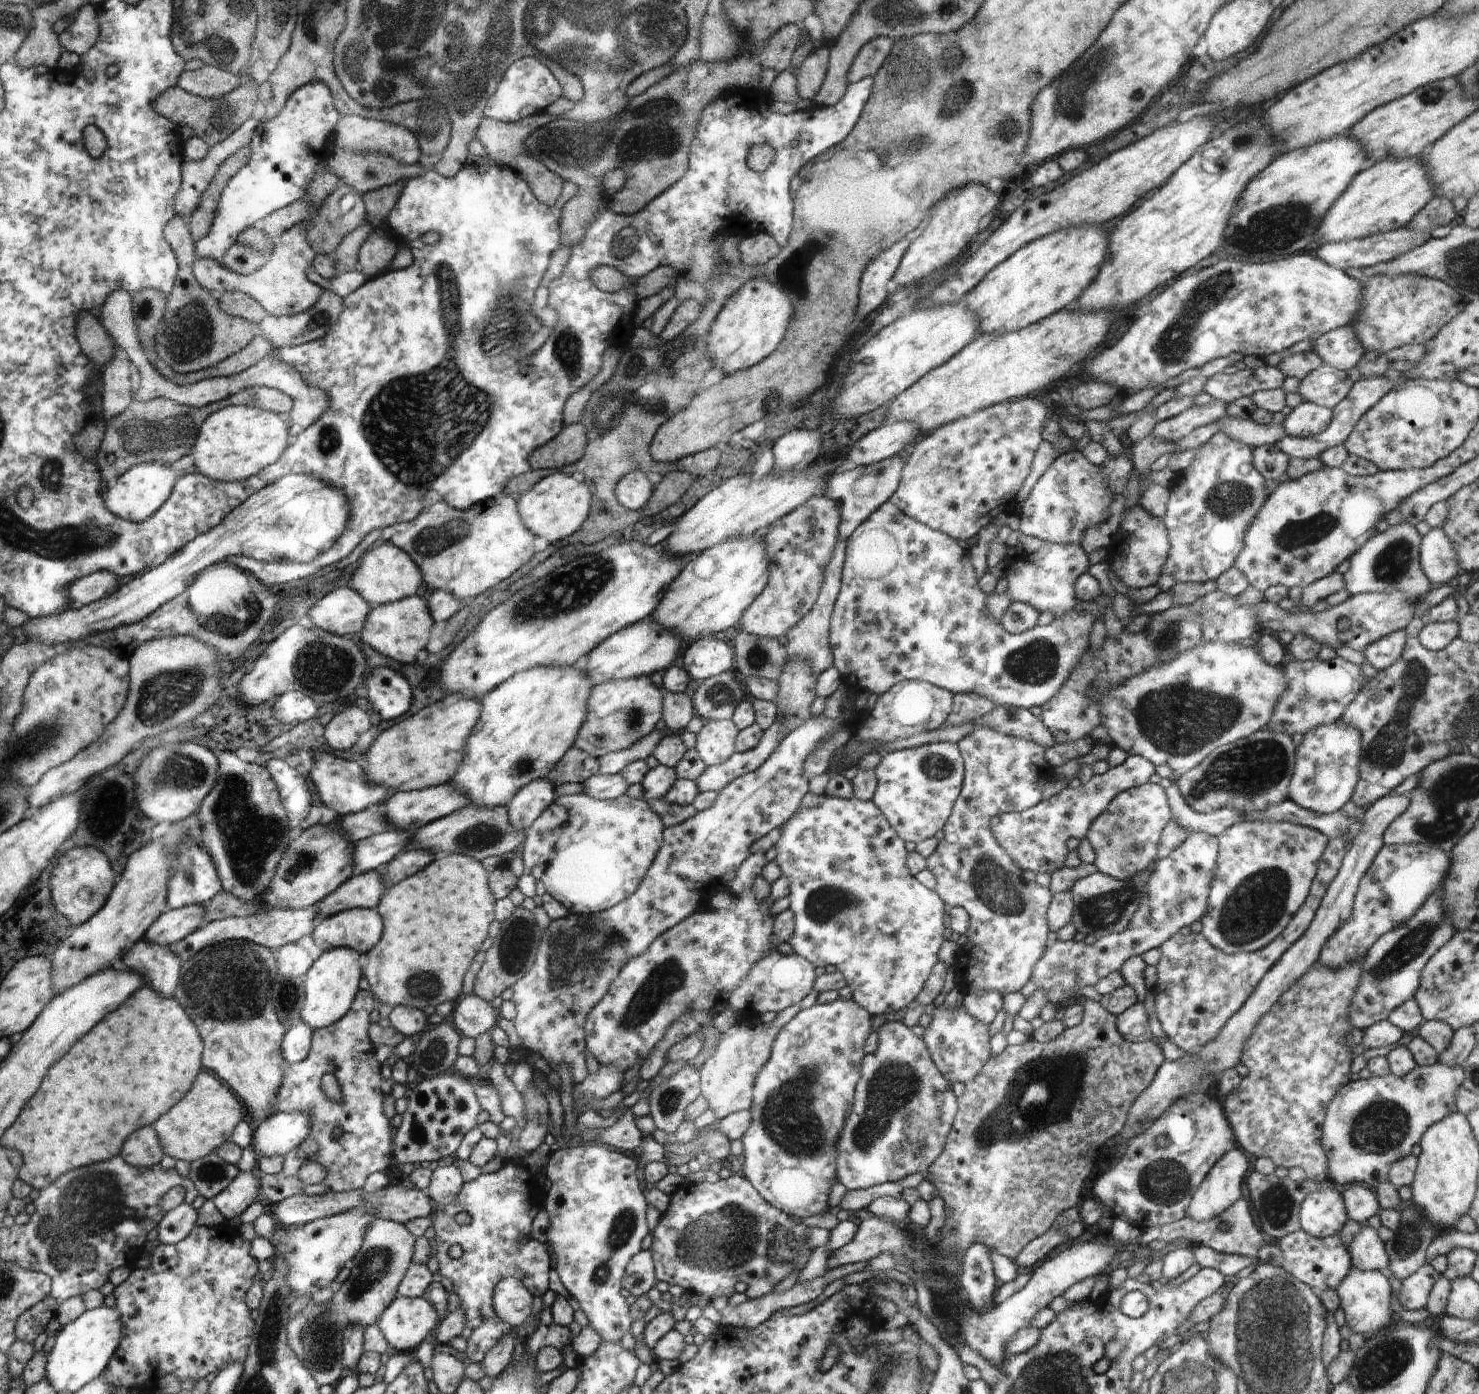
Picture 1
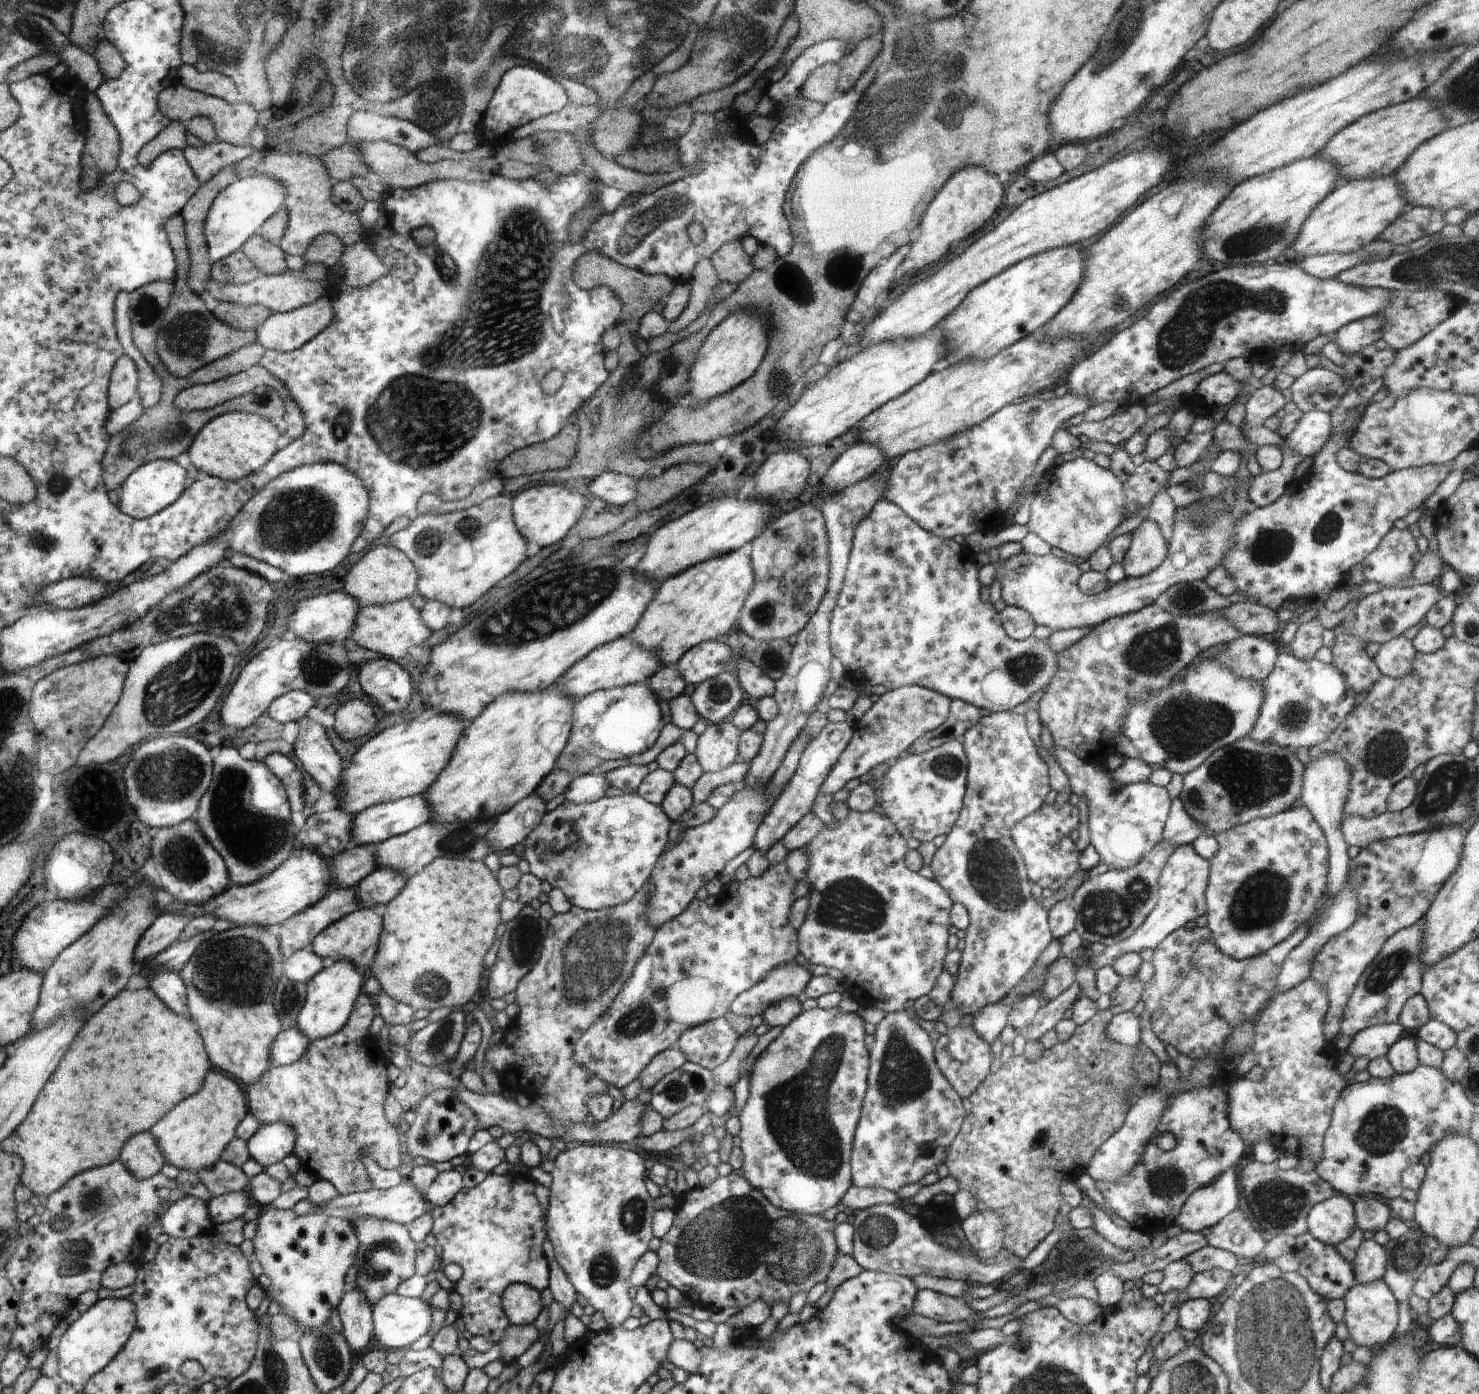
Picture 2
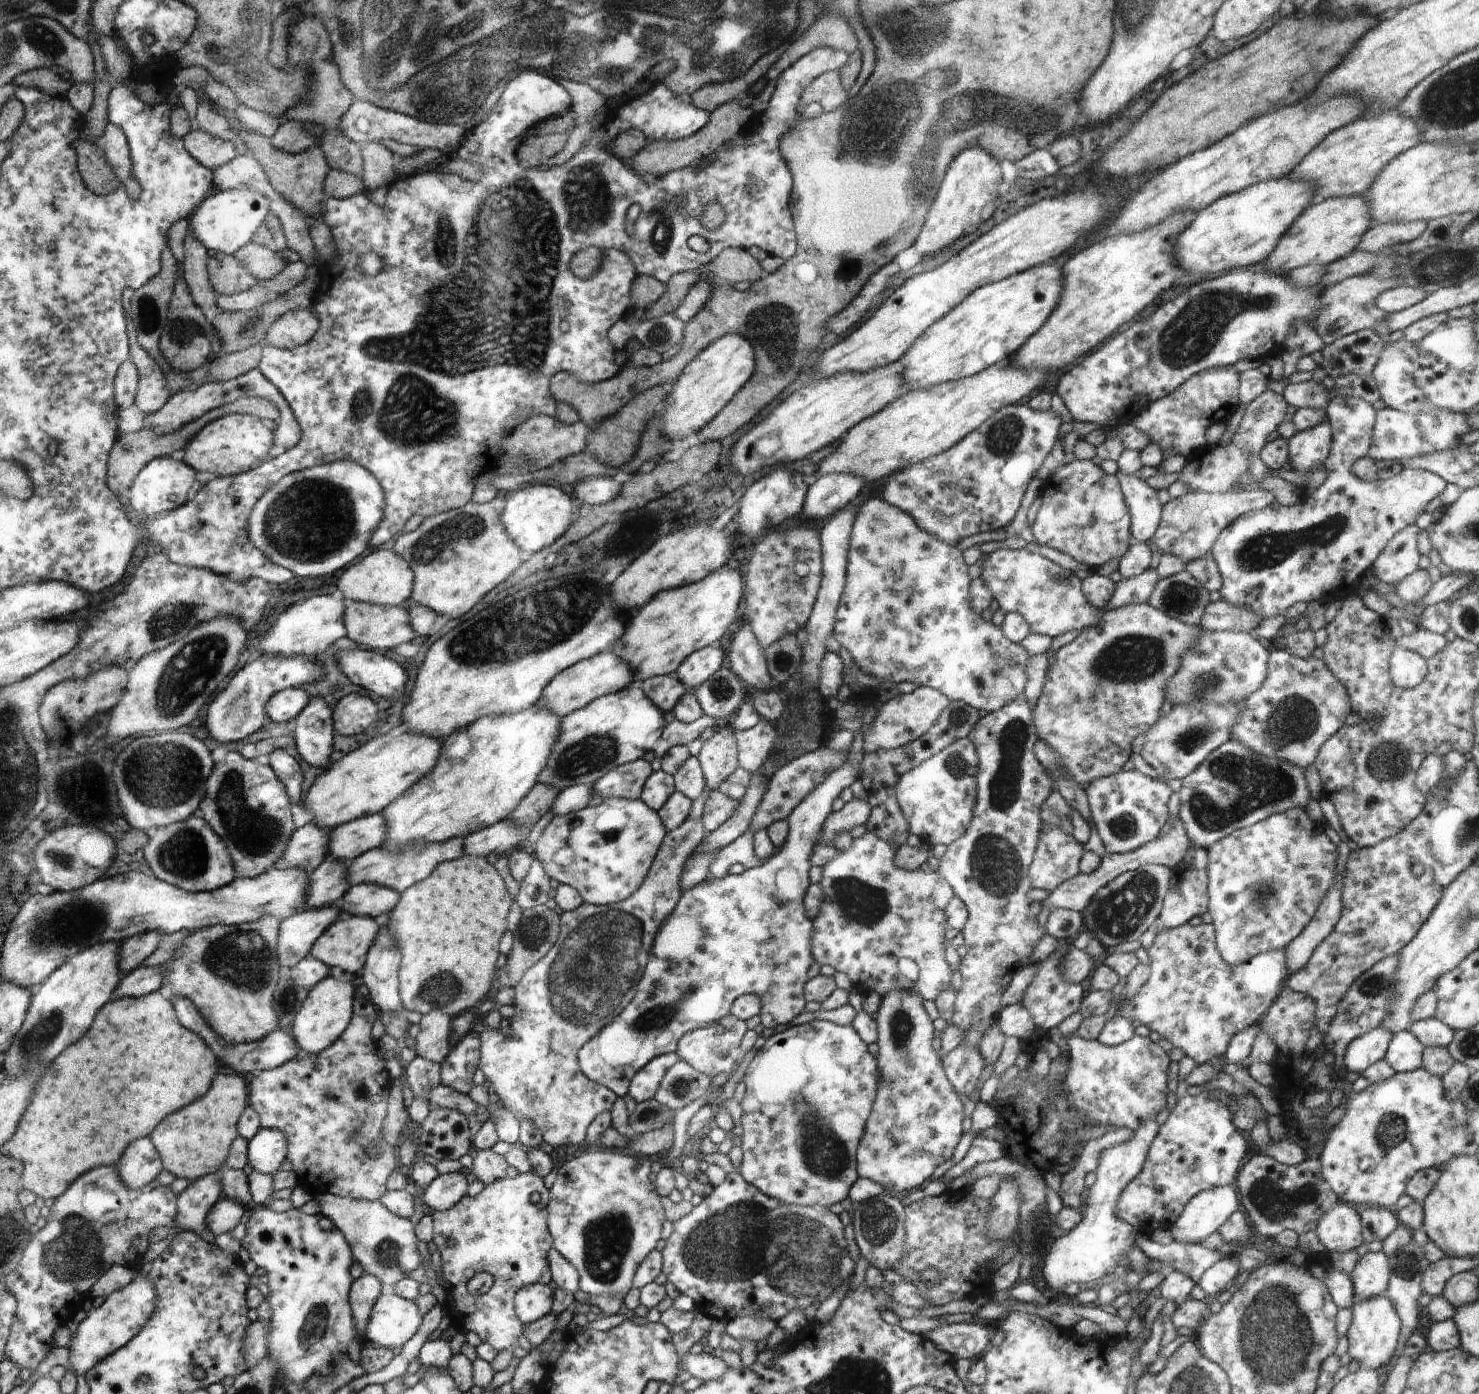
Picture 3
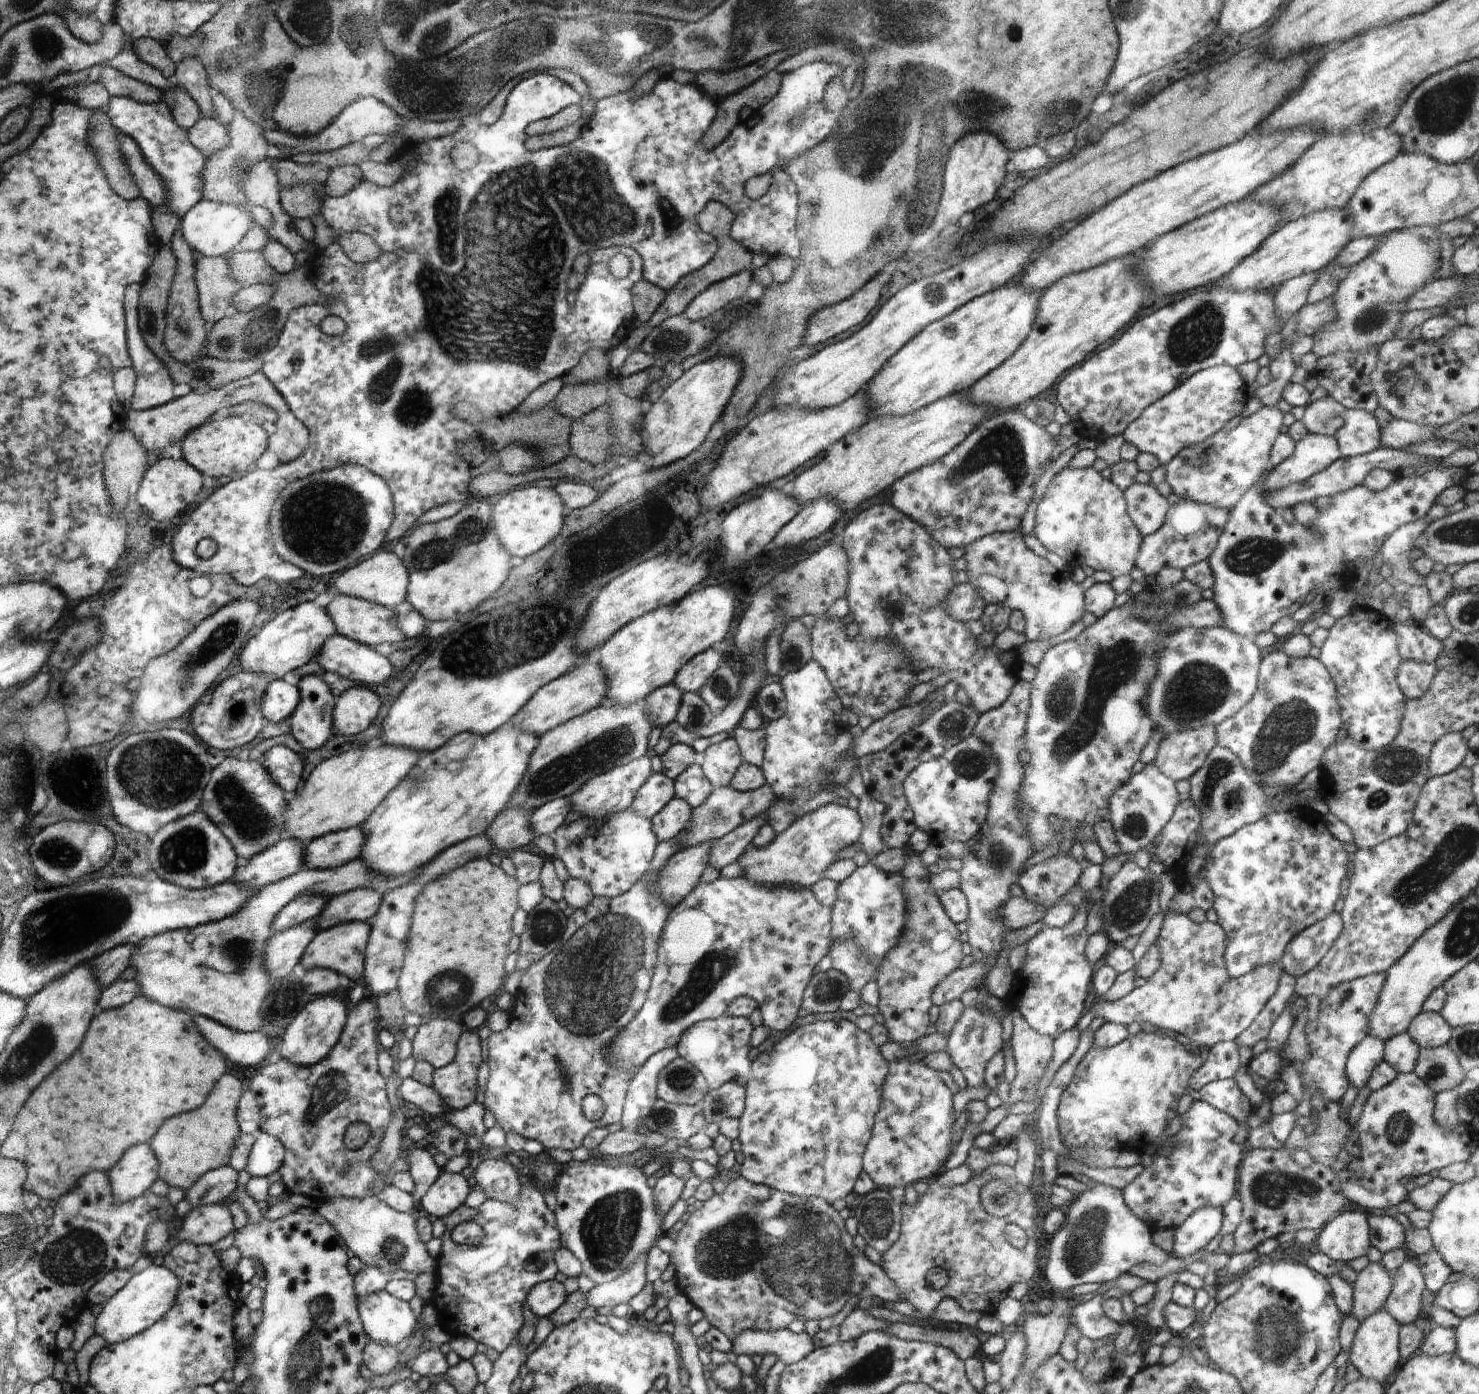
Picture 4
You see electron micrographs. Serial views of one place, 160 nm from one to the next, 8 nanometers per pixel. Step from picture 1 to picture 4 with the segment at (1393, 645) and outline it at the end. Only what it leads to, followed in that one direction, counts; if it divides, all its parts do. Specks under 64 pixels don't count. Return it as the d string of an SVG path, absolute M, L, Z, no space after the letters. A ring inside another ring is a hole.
M1401 661L1397 681L1406 699L1420 698L1429 688L1436 674L1434 663Z

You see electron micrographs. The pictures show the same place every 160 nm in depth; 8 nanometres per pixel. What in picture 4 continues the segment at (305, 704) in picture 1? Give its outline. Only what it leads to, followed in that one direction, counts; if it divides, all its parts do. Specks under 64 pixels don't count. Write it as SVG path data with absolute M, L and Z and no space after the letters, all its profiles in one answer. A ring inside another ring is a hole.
M282 679L270 680L262 712L270 722L277 723L292 716L301 700L297 685Z

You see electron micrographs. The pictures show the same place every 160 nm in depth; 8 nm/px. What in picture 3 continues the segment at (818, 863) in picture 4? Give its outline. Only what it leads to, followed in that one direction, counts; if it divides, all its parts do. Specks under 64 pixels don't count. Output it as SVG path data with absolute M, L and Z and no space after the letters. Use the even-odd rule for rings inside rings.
M852 799L851 802L844 803L840 810L832 812L825 821L818 842L821 840L826 845L833 845L835 833L850 832L860 825L866 825L869 822L870 811L871 806L868 802Z

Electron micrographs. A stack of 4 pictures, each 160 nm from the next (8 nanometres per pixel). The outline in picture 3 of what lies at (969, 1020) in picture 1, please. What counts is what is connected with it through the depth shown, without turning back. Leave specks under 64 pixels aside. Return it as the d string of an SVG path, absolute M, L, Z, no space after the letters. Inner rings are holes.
M962 1044L948 1053L941 1063L953 1089L964 1096L976 1090L986 1066L978 1047L968 1048Z

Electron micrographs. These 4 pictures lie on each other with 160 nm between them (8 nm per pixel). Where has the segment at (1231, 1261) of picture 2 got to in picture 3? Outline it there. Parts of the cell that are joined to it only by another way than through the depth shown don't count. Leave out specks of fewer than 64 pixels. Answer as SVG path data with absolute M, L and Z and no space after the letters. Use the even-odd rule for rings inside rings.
M1137 1230L1135 1233L1137 1234L1135 1246L1146 1256L1153 1261L1158 1260L1168 1264L1174 1271L1188 1274L1196 1284L1210 1266L1224 1258L1220 1251L1210 1249L1202 1244L1191 1245L1173 1240L1170 1244L1161 1245L1150 1239L1146 1233Z

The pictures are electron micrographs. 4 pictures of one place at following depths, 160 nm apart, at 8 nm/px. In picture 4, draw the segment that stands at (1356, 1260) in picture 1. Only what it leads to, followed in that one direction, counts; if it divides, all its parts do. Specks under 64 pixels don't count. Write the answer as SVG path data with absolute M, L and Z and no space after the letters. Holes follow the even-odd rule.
M1369 1263L1357 1273L1353 1282L1352 1316L1361 1323L1370 1315L1382 1310L1393 1285L1390 1275L1381 1263Z

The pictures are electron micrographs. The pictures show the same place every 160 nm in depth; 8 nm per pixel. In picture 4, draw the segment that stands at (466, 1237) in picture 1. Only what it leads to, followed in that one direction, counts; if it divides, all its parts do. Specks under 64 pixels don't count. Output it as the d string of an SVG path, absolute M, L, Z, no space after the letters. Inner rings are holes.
M523 1181L521 1193L516 1203L503 1203L496 1199L486 1199L478 1208L461 1206L448 1217L441 1218L446 1228L441 1236L442 1248L438 1255L441 1265L436 1272L436 1283L431 1304L437 1310L442 1324L455 1323L458 1332L469 1336L477 1343L482 1342L488 1349L501 1353L510 1346L516 1332L524 1324L522 1304L526 1294L534 1285L554 1279L556 1270L556 1255L560 1248L560 1235L556 1230L554 1213L546 1204L544 1196L534 1188L534 1182ZM472 1221L482 1227L484 1238L477 1245L459 1245L453 1241L453 1230L460 1222Z

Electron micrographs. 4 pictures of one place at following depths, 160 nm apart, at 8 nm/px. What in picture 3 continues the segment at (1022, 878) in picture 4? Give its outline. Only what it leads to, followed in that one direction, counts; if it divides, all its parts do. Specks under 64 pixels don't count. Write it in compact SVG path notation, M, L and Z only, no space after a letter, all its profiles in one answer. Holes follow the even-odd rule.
M1041 826L1040 838L1036 845L1033 861L1029 866L1029 879L1031 888L1044 888L1054 890L1062 882L1074 878L1080 873L1079 862L1084 854L1084 847L1072 836L1066 835L1057 828L1044 829Z

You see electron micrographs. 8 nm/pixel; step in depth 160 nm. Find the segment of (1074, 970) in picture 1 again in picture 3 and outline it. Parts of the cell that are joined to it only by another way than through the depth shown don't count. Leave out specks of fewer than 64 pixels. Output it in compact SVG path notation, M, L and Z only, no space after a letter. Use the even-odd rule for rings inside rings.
M1186 846L1186 856L1183 862L1173 870L1172 886L1165 892L1162 908L1159 914L1159 932L1183 925L1196 915L1202 915L1208 910L1209 896L1207 893L1207 849L1194 849Z

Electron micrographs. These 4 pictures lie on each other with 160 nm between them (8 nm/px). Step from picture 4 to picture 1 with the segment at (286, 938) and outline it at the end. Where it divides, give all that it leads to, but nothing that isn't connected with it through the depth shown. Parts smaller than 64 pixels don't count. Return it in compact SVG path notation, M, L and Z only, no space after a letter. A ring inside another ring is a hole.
M382 869L352 875L340 888L317 903L314 922L350 909L373 909L384 892Z

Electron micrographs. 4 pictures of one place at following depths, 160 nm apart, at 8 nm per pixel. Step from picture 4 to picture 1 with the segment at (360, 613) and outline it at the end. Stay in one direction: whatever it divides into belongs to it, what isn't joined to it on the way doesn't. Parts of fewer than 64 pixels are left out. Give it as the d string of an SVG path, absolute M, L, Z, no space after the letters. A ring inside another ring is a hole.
M419 595L372 607L364 629L361 630L362 642L370 644L374 650L378 650L388 658L393 658L402 664L412 664L416 660L416 654L422 648L426 648L430 628L434 624L432 617L429 607L426 607L426 602Z

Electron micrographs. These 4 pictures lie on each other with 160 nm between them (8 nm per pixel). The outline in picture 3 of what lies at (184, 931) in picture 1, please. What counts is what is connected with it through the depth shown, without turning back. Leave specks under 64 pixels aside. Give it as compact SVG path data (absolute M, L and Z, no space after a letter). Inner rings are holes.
M150 931L121 942L120 960L118 960L120 970L123 973L130 973L142 965L144 960L158 948L161 934L158 931Z

